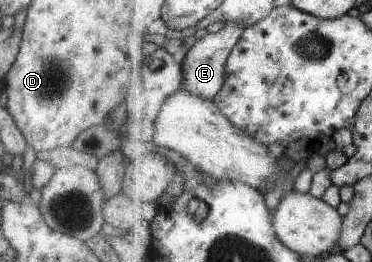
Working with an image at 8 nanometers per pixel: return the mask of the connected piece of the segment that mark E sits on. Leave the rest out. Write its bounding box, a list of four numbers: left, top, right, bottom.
[182,23,244,100]

